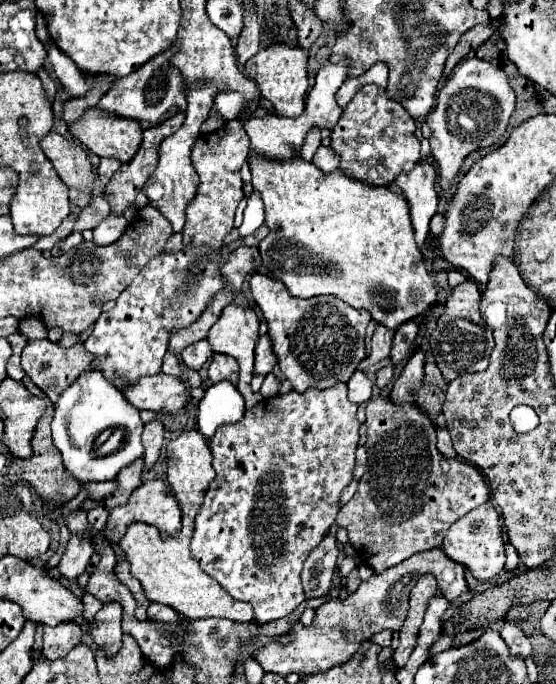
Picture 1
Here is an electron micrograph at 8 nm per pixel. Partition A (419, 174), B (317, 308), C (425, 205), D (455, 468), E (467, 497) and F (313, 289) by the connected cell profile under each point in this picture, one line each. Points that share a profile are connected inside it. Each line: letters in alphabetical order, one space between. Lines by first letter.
A C
B
D E
F

